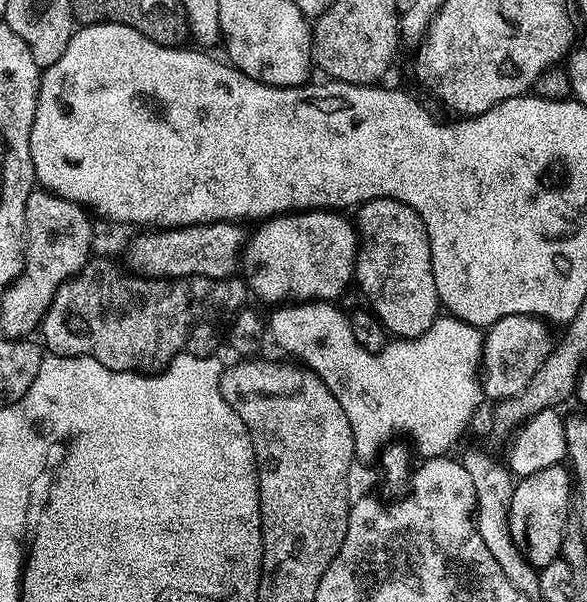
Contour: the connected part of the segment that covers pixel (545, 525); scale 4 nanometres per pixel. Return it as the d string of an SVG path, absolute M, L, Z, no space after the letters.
M560 464L543 469L543 471L534 474L534 476L526 477L524 481L518 481L514 485L510 511L512 515L517 516L517 514L526 512L526 496L531 498L529 502L531 507L535 508L538 504L540 506L540 509L533 509L531 514L525 518L525 540L528 547L525 546L523 550L529 563L539 570L549 564L551 560L557 558L561 552L564 532L568 525L566 523L567 518L569 514L571 516L568 506L571 500L571 490L568 485L567 487L564 485L566 478L568 481L569 476L566 467Z

